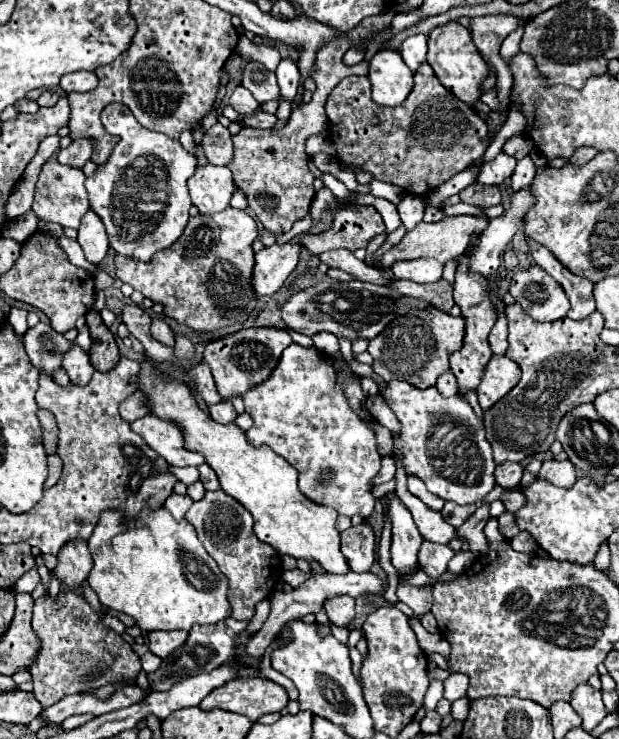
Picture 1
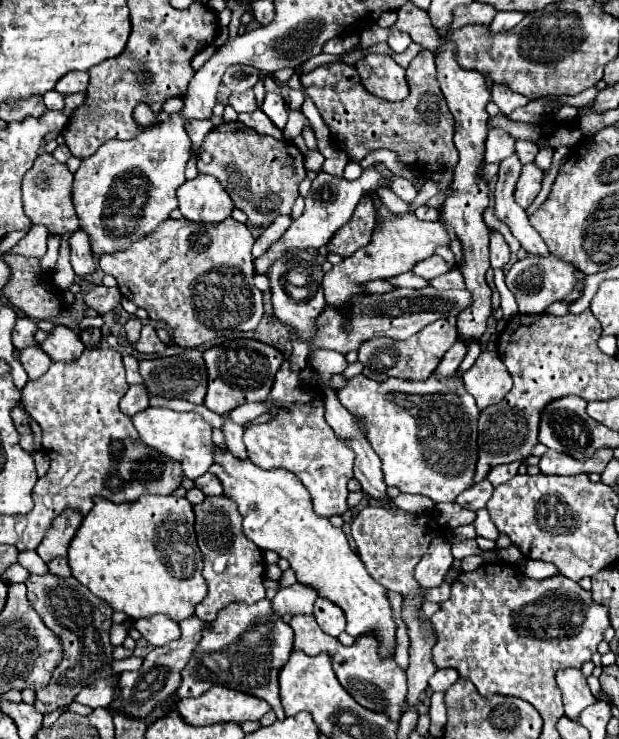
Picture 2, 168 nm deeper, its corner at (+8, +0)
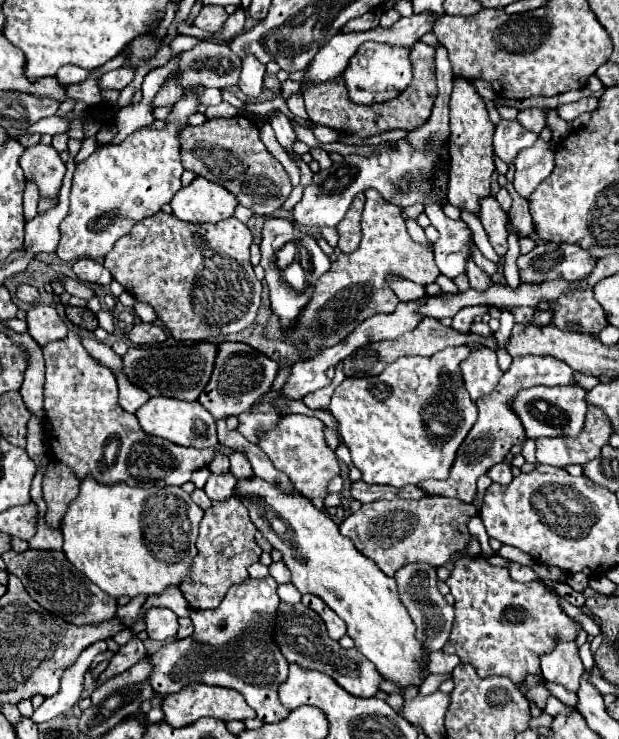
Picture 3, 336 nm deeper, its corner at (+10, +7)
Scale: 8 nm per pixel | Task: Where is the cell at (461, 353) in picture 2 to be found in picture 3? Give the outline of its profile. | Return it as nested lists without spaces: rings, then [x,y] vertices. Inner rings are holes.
[[[467,306],[462,308],[454,318],[452,318],[452,328],[456,328],[458,332],[468,334],[470,332],[470,324],[474,320],[474,316],[482,316],[488,313],[487,306]]]

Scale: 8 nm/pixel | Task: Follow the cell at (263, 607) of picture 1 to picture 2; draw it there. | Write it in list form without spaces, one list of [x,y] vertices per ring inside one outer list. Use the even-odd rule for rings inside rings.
[[[262,599],[254,605],[230,603],[220,609],[218,617],[202,631],[202,639],[182,669],[182,683],[174,695],[178,699],[198,697],[212,685],[238,689],[266,701],[276,713],[276,719],[282,721],[286,715],[278,695],[278,673],[292,653],[292,639],[294,633],[290,631],[290,625],[276,615],[270,599]],[[252,675],[258,677],[252,679]]]

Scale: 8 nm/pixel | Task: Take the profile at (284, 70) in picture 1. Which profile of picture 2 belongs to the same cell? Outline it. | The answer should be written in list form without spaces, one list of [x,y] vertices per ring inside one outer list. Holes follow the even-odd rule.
[[[268,93],[268,95],[264,97],[262,111],[268,115],[268,119],[270,119],[280,131],[284,131],[286,121],[288,121],[288,111],[286,111],[286,101],[284,101],[280,95]]]

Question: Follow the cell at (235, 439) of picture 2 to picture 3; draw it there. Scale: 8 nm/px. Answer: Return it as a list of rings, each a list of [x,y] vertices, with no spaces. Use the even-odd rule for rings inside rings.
[[[242,452],[230,454],[230,472],[236,478],[250,478],[252,476],[252,466],[250,466],[246,454],[242,454]]]

